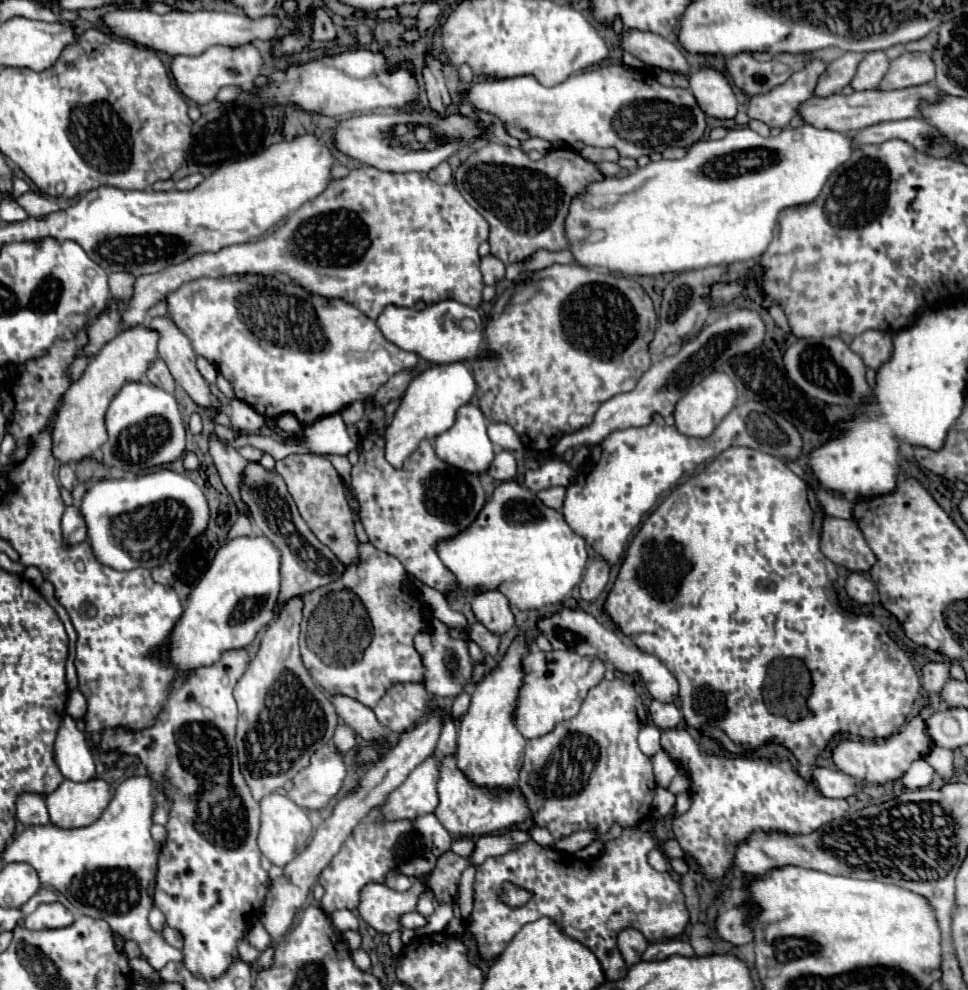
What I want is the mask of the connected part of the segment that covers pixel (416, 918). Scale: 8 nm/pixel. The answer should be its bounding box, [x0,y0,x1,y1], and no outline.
[400,911,428,929]

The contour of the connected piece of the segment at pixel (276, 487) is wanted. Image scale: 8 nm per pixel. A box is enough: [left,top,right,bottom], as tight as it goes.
[240,461,346,603]

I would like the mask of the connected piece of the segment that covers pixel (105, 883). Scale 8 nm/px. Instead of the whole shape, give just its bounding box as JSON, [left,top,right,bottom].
[4,775,182,969]

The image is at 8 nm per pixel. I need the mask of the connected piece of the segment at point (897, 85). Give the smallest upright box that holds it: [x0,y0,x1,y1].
[880,53,934,91]

